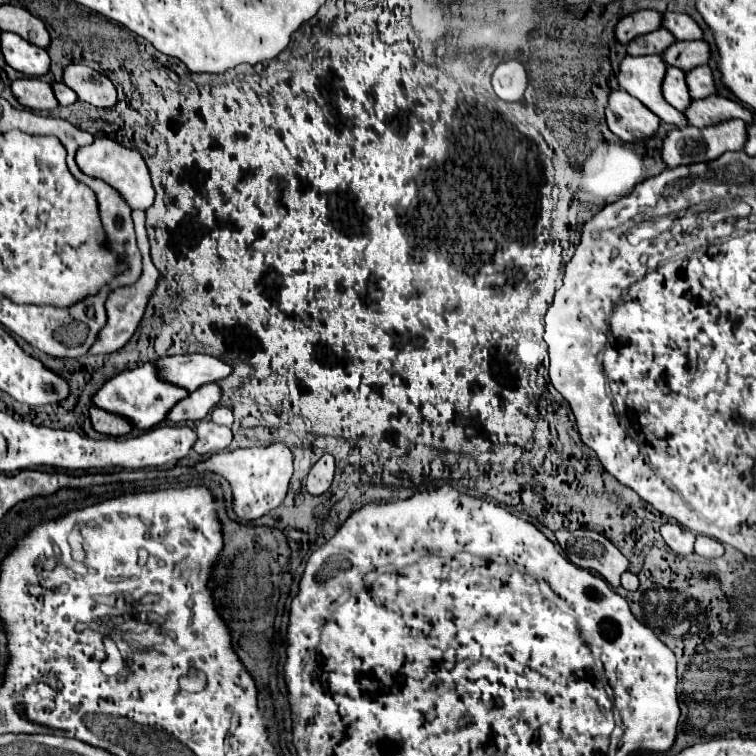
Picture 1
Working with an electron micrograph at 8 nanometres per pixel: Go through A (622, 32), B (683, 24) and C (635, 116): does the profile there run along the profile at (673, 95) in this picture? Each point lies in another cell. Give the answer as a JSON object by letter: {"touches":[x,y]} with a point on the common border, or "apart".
{"A":"apart","B":"apart","C":"apart"}

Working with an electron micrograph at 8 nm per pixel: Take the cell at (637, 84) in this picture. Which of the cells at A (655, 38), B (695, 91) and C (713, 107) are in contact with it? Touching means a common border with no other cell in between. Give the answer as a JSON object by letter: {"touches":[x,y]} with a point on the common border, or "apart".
{"A":{"touches":[642,55]},"B":"apart","C":{"touches":[685,118]}}

